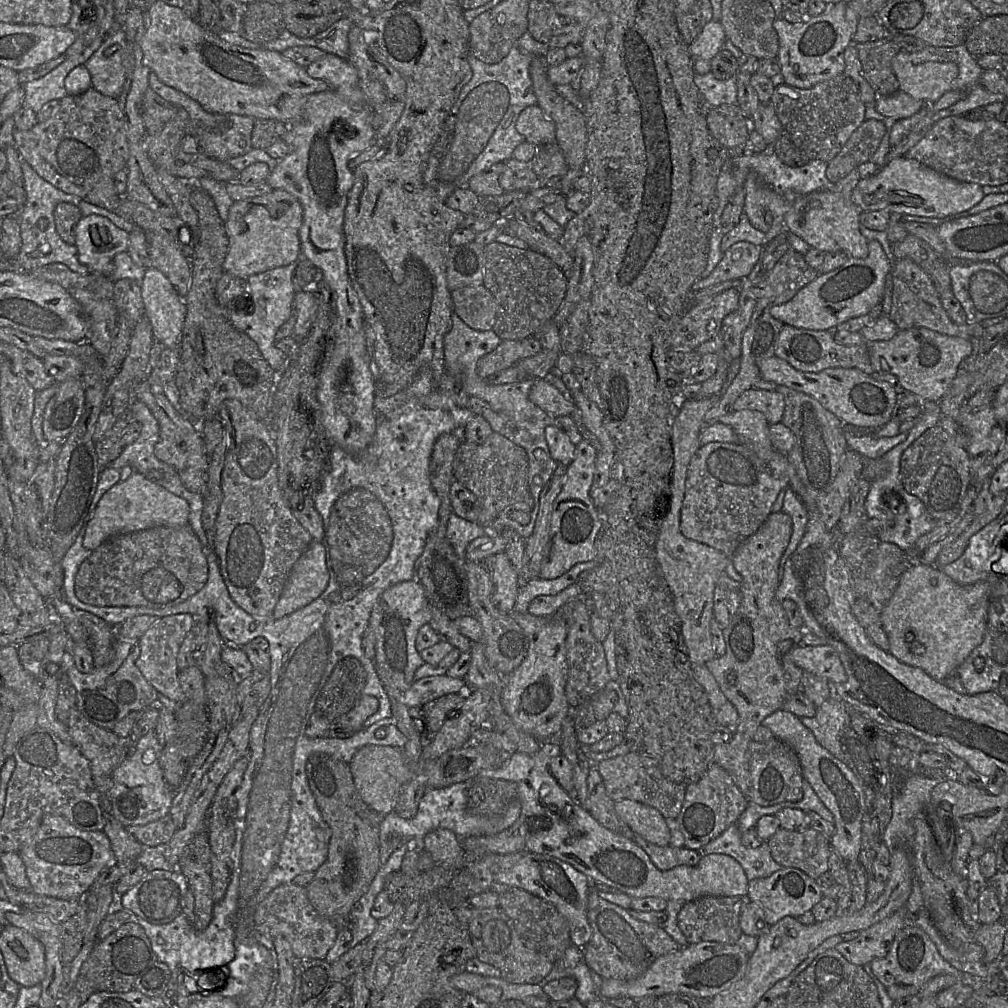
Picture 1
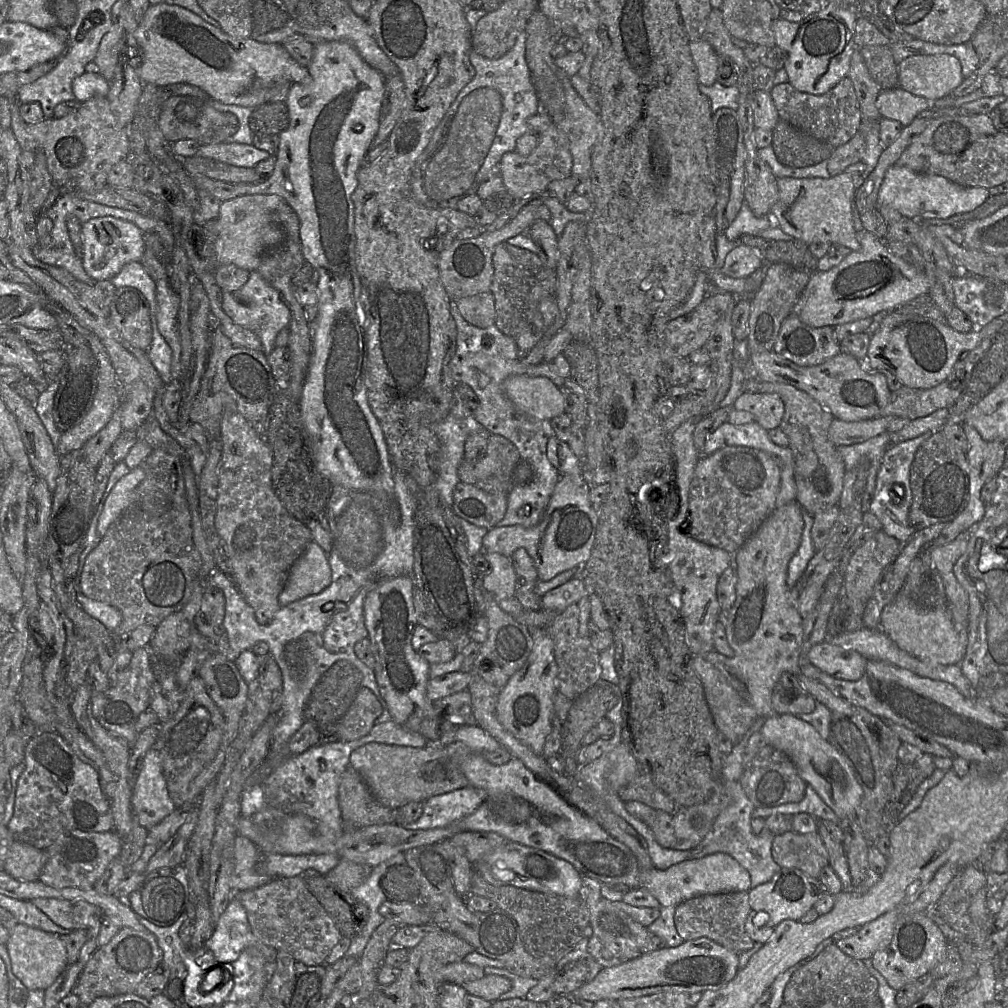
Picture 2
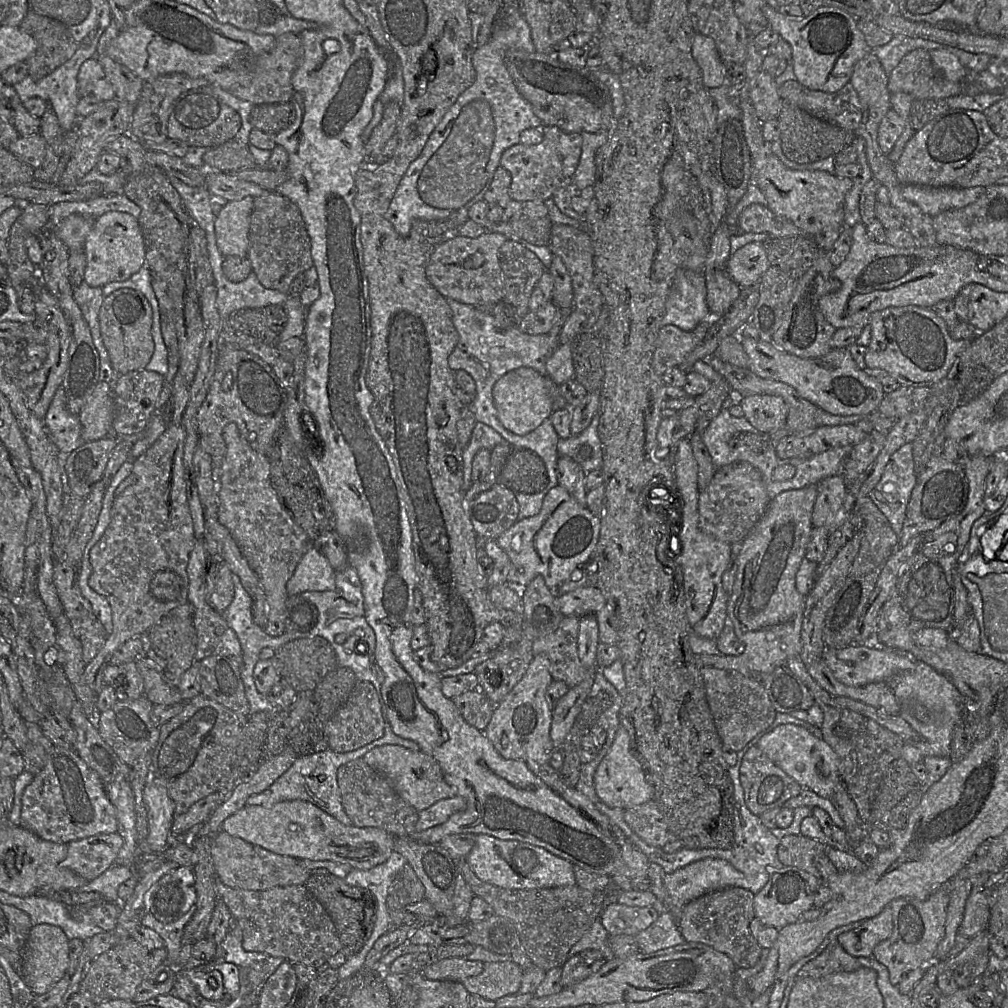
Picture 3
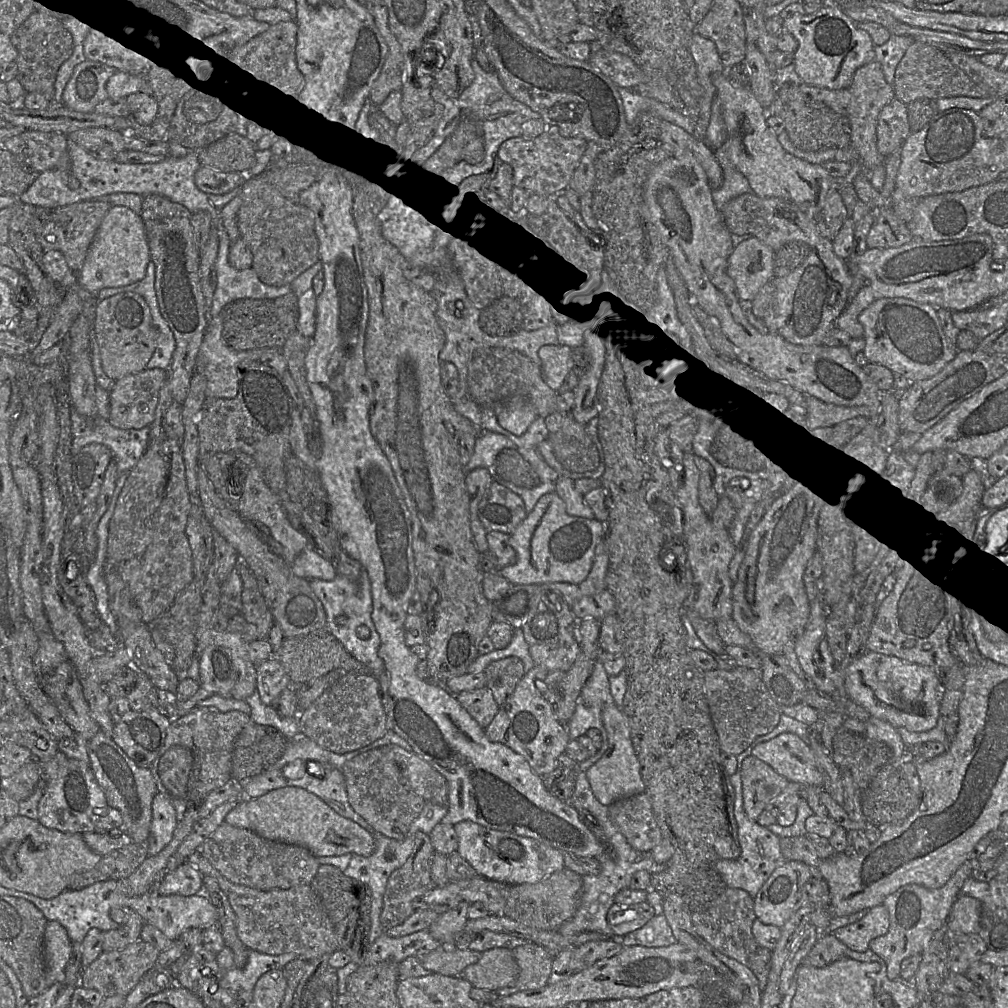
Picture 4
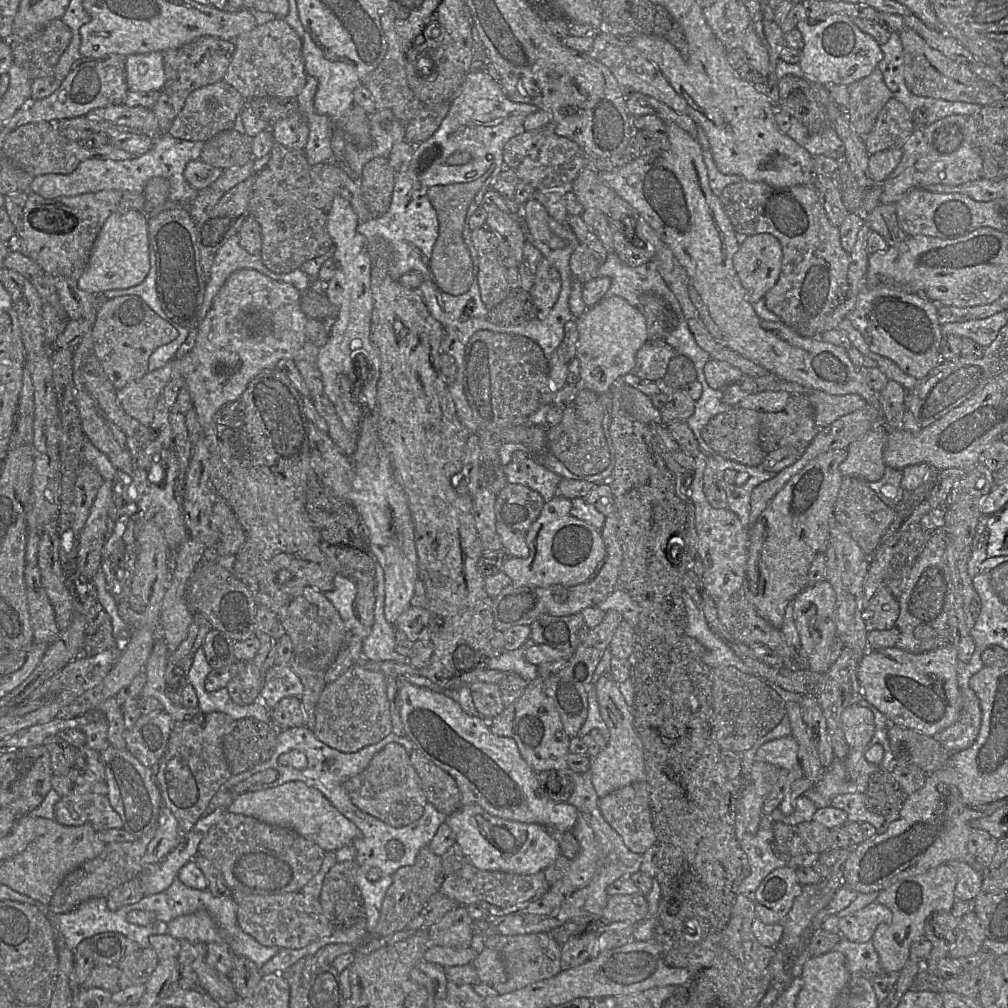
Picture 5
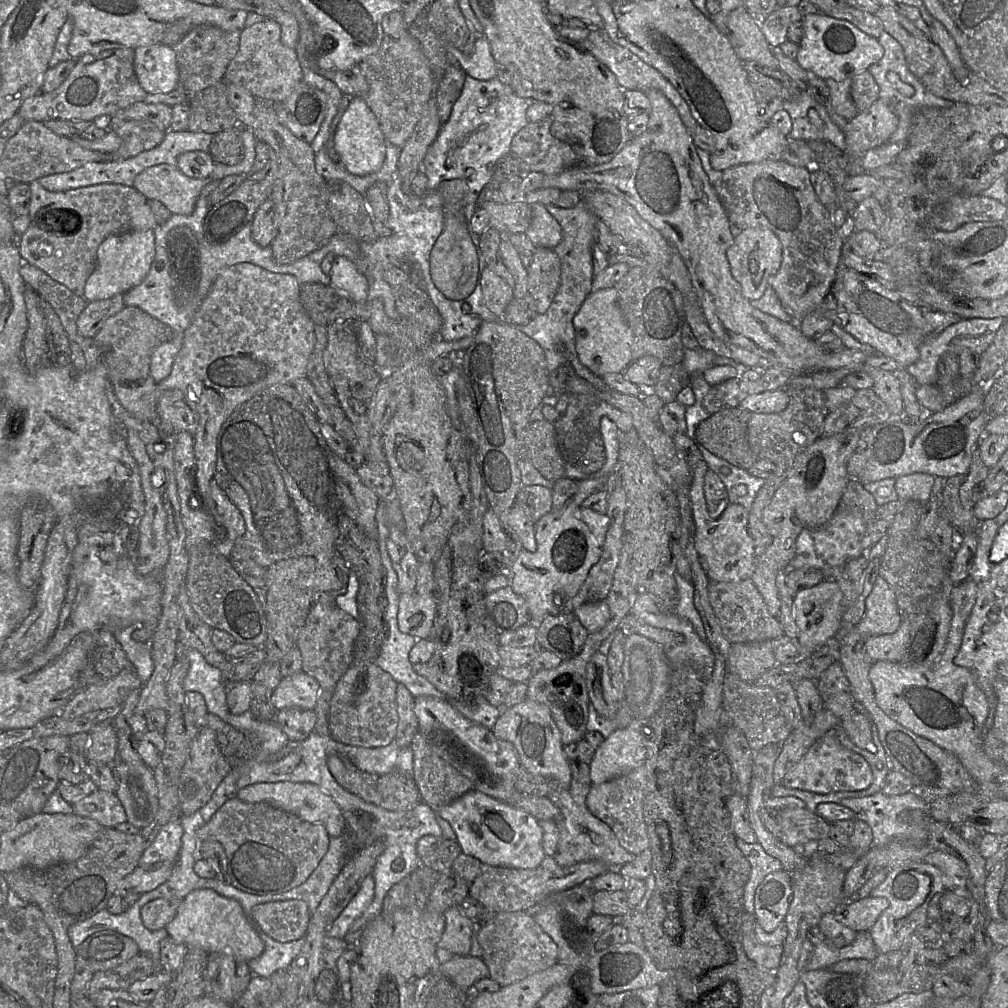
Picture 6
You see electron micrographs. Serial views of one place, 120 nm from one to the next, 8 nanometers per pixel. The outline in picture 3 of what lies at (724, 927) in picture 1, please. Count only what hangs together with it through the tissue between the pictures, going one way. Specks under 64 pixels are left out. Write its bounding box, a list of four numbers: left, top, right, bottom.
[678,887,762,967]

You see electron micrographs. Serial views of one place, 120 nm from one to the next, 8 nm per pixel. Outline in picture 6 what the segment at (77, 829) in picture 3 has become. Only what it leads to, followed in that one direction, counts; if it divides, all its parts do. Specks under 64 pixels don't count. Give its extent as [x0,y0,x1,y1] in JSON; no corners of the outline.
[72,790,127,828]

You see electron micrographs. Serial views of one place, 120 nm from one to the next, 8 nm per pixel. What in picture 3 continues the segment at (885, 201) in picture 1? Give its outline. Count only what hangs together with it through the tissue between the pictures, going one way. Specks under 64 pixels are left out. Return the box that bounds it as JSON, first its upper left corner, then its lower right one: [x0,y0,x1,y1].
[902,185,986,218]

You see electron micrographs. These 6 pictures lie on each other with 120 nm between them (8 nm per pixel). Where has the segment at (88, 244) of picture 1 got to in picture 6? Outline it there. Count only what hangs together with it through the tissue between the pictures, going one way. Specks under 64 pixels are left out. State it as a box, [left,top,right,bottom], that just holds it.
[83,230,155,302]

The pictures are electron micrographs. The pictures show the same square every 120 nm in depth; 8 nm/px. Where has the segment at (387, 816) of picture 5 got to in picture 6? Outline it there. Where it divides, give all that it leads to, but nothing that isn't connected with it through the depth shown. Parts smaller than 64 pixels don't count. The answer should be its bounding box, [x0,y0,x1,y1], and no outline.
[327,755,421,812]

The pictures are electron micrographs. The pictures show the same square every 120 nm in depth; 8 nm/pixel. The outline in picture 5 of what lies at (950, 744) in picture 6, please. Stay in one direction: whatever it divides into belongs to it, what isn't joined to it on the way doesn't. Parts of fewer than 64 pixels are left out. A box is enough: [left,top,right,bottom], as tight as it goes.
[857,644,962,737]

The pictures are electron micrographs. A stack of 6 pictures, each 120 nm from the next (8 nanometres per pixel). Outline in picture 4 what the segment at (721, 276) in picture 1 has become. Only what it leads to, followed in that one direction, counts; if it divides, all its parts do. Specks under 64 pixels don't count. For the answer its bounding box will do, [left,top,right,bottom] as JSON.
[728,237,774,301]

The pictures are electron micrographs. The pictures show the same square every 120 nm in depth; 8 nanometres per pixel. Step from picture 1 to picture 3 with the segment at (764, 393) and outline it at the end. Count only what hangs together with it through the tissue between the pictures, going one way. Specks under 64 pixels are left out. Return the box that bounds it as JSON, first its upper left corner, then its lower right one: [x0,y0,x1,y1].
[740,395,788,434]

